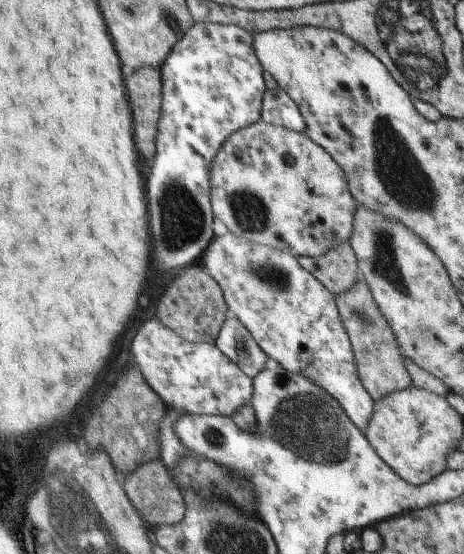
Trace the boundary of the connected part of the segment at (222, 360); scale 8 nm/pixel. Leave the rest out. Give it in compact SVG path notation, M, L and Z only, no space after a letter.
M156 317L140 327L134 339L132 353L136 367L146 376L150 385L163 397L165 404L186 414L231 415L251 405L253 379L216 347L214 342L194 344L169 330Z

